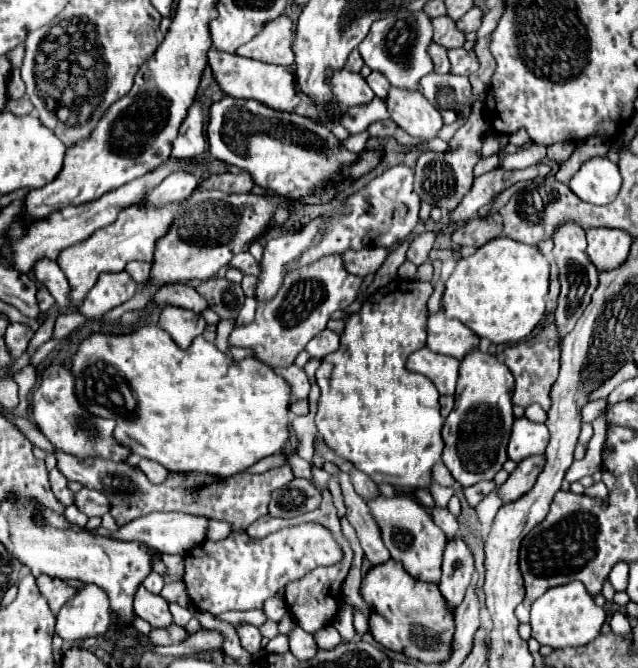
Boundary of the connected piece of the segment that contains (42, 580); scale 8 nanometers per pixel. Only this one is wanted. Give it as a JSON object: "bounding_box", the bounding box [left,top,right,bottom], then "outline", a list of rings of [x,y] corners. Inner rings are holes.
{"bounding_box":[37,574,75,614],"outline":[[[45,574],[37,578],[37,588],[45,596],[53,614],[57,614],[61,610],[61,606],[75,594],[75,588],[67,586],[59,578],[51,578],[51,576],[45,576]]]}

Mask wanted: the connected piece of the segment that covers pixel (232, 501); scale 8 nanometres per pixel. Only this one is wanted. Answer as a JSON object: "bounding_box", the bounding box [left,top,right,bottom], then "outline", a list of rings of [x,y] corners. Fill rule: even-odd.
{"bounding_box":[55,450,295,530],"outline":[[[55,450],[57,468],[65,474],[67,480],[75,480],[85,488],[97,490],[107,496],[111,504],[111,516],[119,526],[133,522],[135,518],[147,516],[151,512],[191,512],[201,514],[211,520],[225,520],[233,530],[245,530],[251,522],[267,514],[273,490],[295,480],[291,466],[279,466],[265,474],[235,474],[231,478],[219,478],[203,472],[169,472],[167,480],[161,484],[149,482],[149,478],[135,466],[127,462],[79,462],[71,454]]]}

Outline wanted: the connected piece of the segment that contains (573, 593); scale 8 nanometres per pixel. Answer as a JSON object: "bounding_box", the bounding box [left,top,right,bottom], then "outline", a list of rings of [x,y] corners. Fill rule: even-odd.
{"bounding_box":[531,582,605,648],"outline":[[[569,582],[563,586],[555,586],[547,590],[543,596],[539,596],[531,606],[531,628],[533,638],[541,646],[557,648],[577,648],[587,646],[593,642],[601,632],[601,626],[605,622],[605,610],[593,602],[593,598],[587,594],[585,586],[581,582]]]}

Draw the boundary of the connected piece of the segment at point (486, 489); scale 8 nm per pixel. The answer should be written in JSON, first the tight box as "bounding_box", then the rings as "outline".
{"bounding_box":[463,482,495,508],"outline":[[[479,482],[479,484],[475,484],[475,486],[469,486],[469,488],[465,488],[463,492],[465,492],[465,498],[467,498],[467,502],[475,508],[491,490],[495,488],[495,482]]]}

